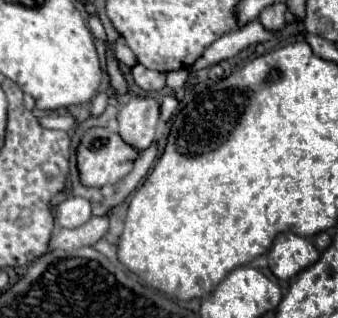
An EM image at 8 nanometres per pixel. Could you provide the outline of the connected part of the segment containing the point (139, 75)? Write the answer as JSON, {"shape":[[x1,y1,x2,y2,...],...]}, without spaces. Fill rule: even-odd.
{"shape":[[143,65,133,67,133,79,145,91,161,91,165,87,165,73,151,71]]}

